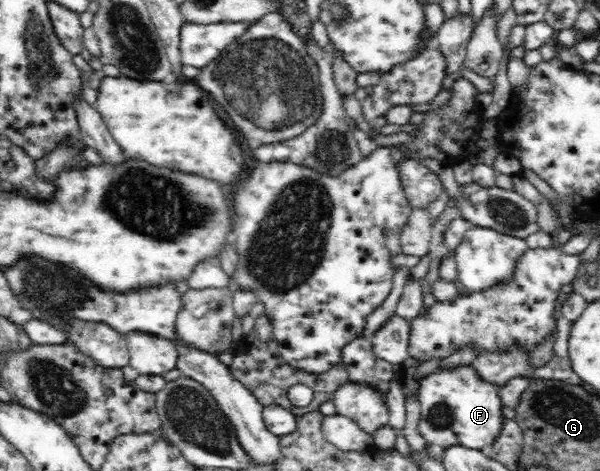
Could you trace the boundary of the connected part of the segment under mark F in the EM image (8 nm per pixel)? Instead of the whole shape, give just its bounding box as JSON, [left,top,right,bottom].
[417,363,501,449]

